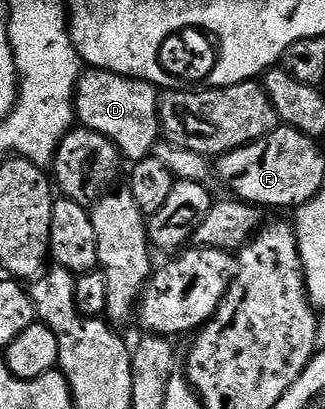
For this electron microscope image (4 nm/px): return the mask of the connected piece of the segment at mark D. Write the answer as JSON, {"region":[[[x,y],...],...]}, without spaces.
{"region":[[[89,70],[82,75],[77,82],[75,116],[84,127],[116,142],[122,157],[129,162],[150,155],[162,135],[158,89],[146,80],[135,80],[114,72]]]}

